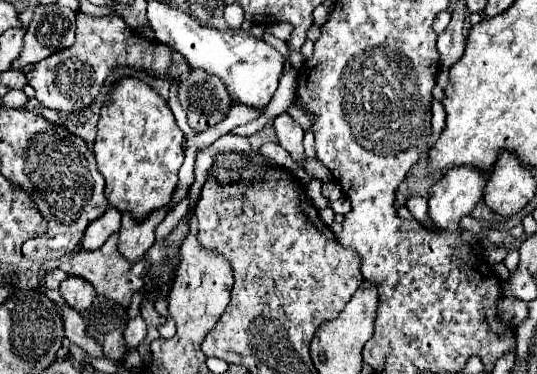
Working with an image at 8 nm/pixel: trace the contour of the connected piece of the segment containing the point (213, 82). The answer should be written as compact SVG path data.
M191 71L179 87L179 101L187 113L189 127L205 131L217 125L231 109L225 85L205 71Z

